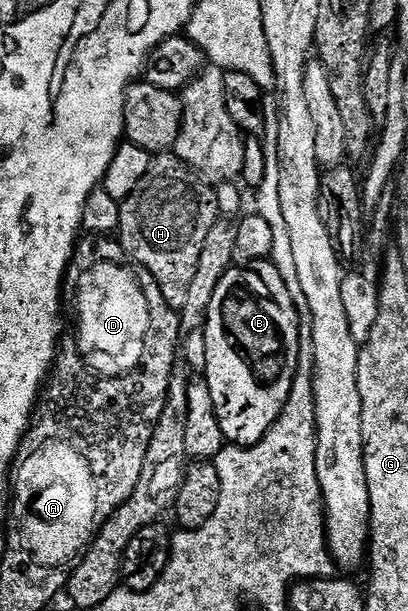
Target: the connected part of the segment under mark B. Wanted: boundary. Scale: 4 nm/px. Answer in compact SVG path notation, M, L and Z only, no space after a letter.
M270 261L233 265L222 281L218 281L218 289L214 289L202 330L206 337L206 369L202 375L214 399L218 425L224 438L233 447L258 445L274 421L278 421L300 364L300 322L294 301L290 301L290 293L286 293L282 273L278 273Z

